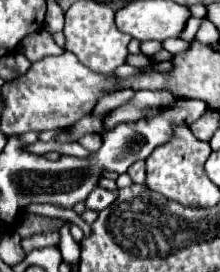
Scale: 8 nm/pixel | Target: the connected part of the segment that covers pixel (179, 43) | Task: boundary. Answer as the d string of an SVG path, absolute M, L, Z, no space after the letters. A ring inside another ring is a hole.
M168 38L168 40L162 42L162 48L168 50L170 54L178 54L178 52L182 52L186 46L188 46L188 42L184 42L184 40L180 40L180 38Z

